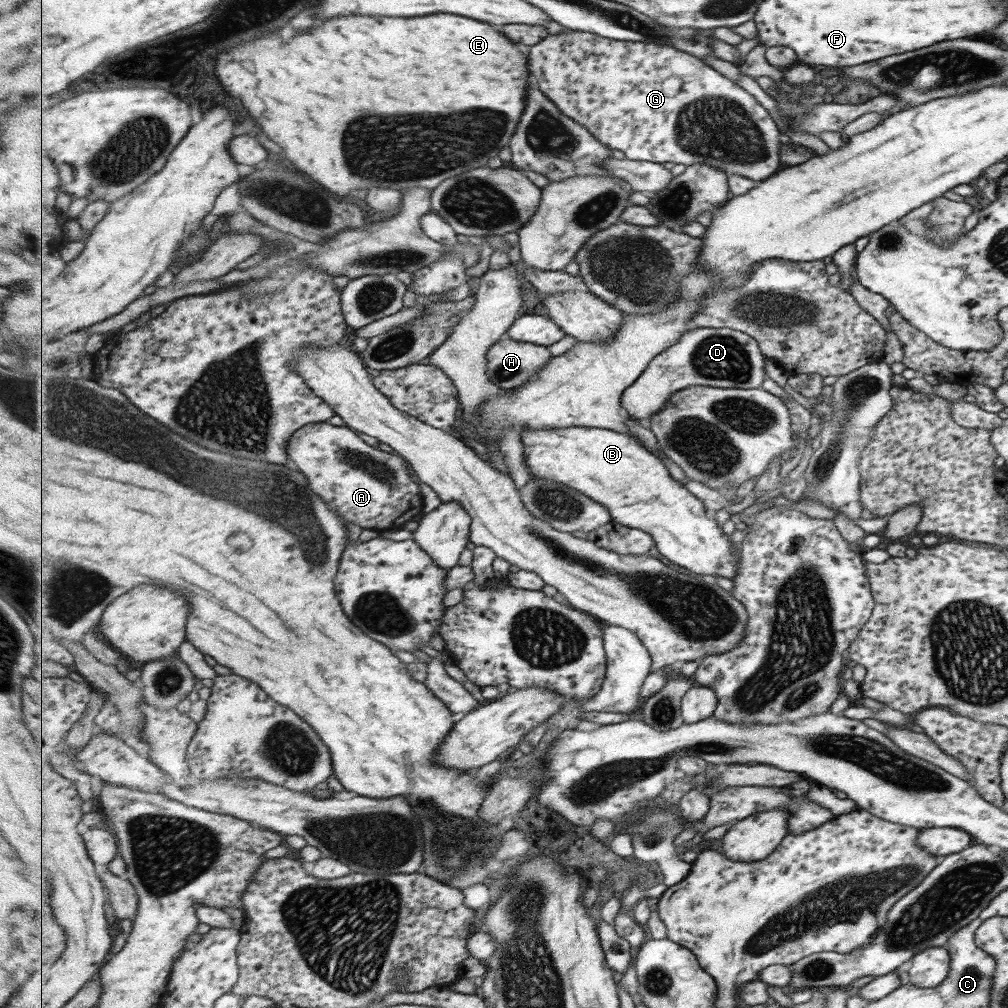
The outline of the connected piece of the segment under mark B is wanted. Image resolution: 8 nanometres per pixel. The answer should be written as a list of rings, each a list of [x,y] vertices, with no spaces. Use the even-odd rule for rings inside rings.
[[[580,426],[541,430],[541,432],[527,428],[523,434],[523,444],[525,444],[525,467],[529,469],[533,478],[562,482],[604,504],[614,516],[614,522],[651,534],[660,554],[674,564],[700,575],[731,579],[737,576],[740,551],[734,547],[731,535],[723,534],[721,525],[708,517],[705,503],[675,480],[659,457],[631,433]]]

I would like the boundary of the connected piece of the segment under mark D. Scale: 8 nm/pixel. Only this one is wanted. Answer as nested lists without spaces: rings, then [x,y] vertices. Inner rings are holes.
[[[731,328],[691,329],[685,336],[681,336],[681,340],[673,348],[659,354],[635,384],[627,388],[622,397],[622,408],[633,418],[648,423],[653,414],[663,412],[667,408],[667,402],[671,402],[671,396],[675,396],[675,392],[681,392],[684,388],[697,385],[715,388],[761,388],[763,380],[768,378],[766,360],[766,356],[762,356],[758,341],[749,333]]]

